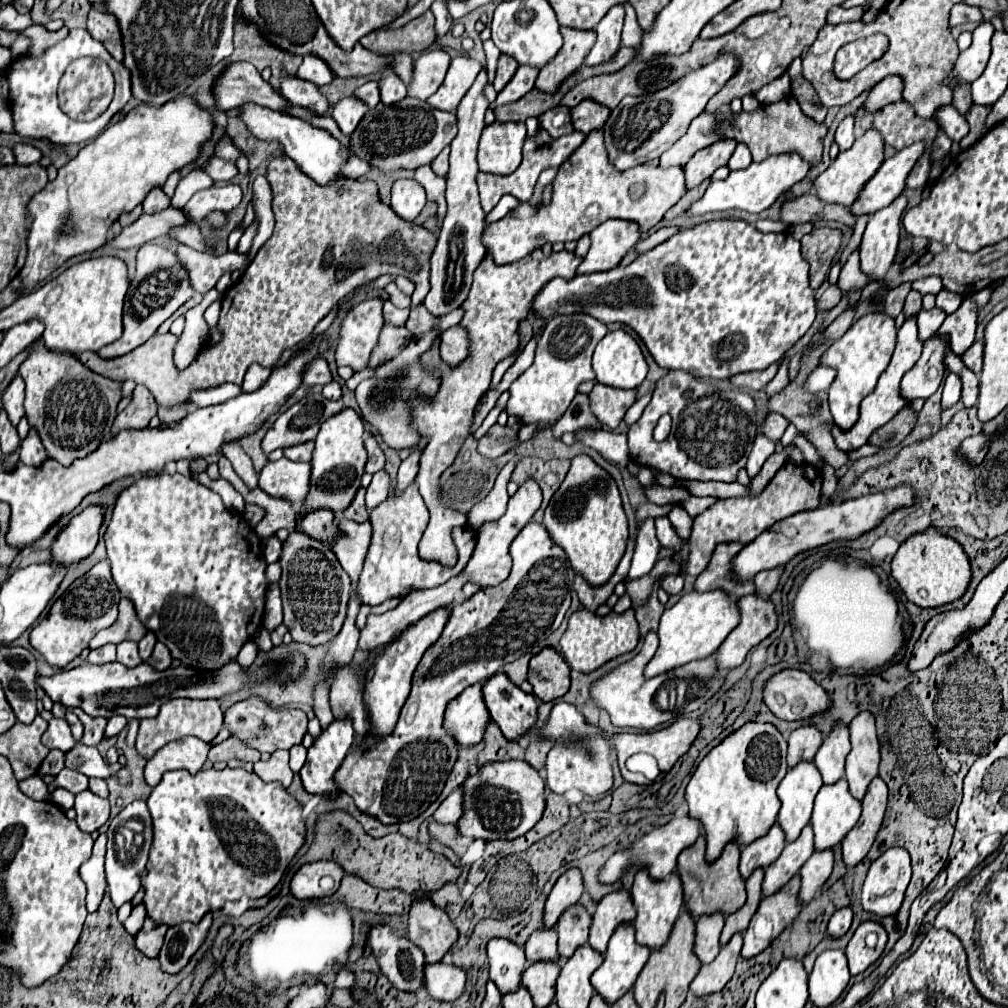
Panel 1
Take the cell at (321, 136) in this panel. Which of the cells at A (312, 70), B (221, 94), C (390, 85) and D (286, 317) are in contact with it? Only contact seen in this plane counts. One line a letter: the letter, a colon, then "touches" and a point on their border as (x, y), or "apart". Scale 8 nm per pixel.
A: apart
B: touches (263, 105)
C: apart
D: touches (308, 175)

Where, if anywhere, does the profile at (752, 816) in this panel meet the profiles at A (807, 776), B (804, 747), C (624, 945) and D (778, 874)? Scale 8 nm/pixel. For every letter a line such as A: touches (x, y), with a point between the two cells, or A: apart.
A: touches (777, 795)
B: touches (786, 754)
C: apart
D: apart

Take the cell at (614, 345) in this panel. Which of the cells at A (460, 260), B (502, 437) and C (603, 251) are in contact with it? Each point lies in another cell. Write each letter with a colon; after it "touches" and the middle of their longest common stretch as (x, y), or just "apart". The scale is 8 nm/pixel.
A: apart
B: apart
C: apart

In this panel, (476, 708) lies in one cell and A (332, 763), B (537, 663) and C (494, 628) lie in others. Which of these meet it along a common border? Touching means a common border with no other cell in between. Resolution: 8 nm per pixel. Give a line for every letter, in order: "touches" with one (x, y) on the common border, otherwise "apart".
A: apart
B: apart
C: touches (447, 706)

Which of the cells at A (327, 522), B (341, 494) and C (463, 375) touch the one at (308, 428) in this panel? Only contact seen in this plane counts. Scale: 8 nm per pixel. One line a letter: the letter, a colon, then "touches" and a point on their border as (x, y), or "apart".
A: apart
B: touches (324, 422)
C: apart

